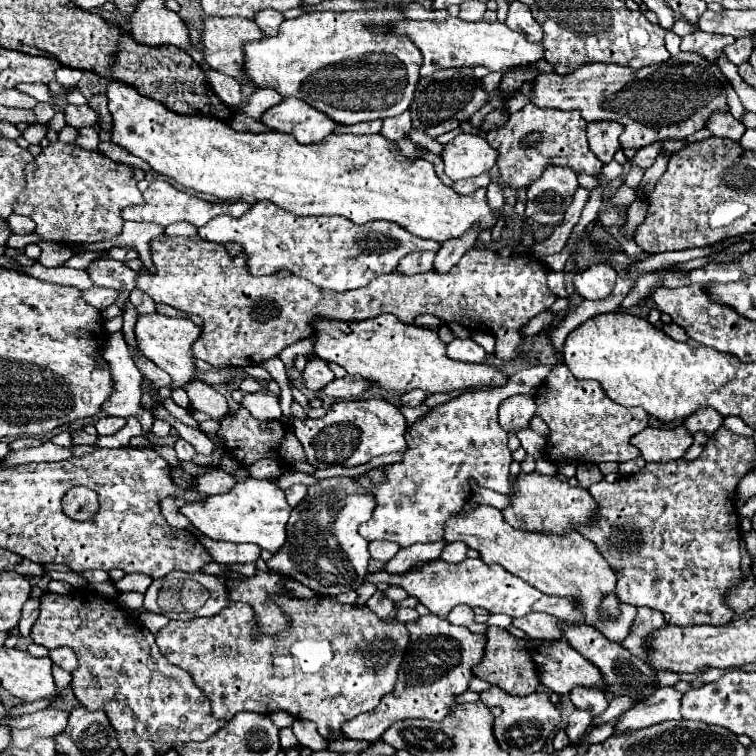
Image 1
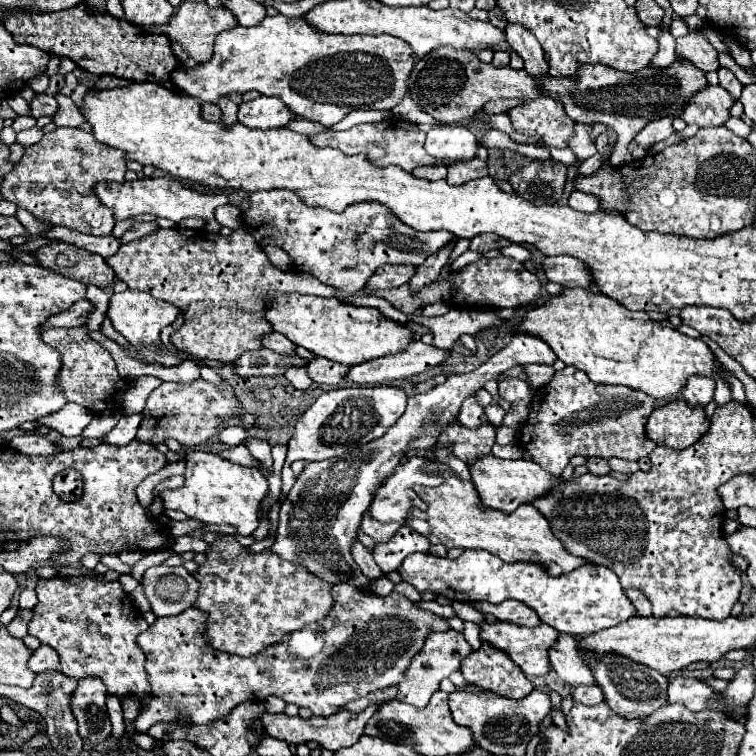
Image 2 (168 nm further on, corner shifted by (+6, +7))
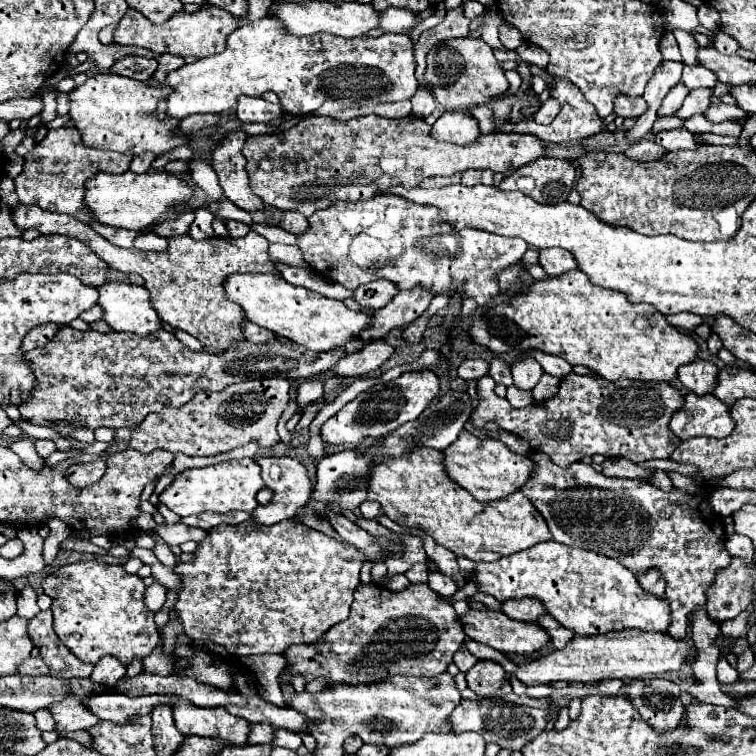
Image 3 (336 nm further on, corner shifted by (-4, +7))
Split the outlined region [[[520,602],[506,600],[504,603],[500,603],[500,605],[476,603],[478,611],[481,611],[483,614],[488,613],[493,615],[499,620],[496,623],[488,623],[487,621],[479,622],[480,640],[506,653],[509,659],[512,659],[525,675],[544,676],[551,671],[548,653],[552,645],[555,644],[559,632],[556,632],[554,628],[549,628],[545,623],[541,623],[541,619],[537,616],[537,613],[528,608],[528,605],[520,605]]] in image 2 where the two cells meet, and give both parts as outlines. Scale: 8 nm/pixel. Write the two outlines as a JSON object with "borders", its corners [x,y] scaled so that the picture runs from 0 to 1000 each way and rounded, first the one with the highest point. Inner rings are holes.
{"borders":[[[[669,794],[661,800],[651,798],[630,798],[630,806],[639,812],[648,812],[660,821],[667,821],[693,829],[710,829],[716,827],[716,819],[698,800],[688,800],[689,795]]],[[[644,821],[634,823],[635,847],[639,851],[648,852],[660,861],[669,864],[673,872],[677,872],[694,893],[712,894],[722,893],[729,888],[728,873],[725,873],[726,858],[734,852],[739,836],[735,832],[726,831],[721,824],[710,829],[693,829],[667,821],[646,824]]]]}

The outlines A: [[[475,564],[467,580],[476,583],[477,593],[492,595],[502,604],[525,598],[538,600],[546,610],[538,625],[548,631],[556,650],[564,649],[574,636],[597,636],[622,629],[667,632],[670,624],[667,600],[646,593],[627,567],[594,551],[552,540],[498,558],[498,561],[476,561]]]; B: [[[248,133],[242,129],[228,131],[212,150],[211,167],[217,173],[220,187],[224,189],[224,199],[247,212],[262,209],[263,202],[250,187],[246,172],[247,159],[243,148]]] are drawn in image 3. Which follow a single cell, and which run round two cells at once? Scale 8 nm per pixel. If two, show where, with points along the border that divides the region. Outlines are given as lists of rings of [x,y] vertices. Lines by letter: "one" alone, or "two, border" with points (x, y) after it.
A: two, border (546, 613), (548, 612), (575, 635)
B: one

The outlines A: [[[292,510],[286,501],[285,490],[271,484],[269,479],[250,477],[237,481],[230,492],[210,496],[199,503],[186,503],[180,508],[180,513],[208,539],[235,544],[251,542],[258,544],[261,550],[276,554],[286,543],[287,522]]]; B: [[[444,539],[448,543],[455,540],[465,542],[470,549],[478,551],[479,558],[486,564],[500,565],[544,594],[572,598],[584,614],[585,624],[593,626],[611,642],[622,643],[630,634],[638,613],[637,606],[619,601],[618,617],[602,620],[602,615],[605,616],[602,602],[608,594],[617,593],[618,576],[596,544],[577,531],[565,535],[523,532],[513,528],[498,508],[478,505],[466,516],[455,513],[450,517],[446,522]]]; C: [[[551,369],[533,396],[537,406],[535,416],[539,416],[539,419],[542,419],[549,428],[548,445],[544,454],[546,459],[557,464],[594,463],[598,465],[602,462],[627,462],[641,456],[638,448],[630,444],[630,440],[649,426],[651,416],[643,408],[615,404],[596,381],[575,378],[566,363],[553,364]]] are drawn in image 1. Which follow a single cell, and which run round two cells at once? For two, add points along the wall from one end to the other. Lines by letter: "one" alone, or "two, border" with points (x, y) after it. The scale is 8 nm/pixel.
A: one
B: one
C: one

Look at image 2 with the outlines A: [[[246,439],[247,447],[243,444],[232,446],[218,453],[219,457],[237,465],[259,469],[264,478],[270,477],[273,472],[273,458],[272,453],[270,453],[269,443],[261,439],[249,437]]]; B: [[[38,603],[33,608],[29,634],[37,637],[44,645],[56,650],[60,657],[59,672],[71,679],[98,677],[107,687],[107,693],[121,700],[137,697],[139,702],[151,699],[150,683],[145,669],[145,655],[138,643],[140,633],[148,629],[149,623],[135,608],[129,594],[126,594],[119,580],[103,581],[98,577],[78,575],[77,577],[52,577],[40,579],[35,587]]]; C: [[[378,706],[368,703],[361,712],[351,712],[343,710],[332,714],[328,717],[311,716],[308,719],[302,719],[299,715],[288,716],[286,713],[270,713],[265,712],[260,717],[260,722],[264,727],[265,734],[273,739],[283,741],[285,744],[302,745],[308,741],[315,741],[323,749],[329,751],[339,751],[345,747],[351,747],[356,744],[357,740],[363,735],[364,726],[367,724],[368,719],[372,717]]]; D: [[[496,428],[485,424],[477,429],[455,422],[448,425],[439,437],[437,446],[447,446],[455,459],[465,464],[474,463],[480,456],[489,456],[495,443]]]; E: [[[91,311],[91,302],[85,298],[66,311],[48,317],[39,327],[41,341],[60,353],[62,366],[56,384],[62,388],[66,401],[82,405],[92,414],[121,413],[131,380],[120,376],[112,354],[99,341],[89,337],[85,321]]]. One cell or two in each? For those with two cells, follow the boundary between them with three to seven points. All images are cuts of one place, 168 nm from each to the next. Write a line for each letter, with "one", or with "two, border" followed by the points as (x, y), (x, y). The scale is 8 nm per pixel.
A: two, border (247, 447), (247, 450), (256, 459), (271, 468)
B: one
C: one
D: one
E: two, border (84, 326), (52, 327), (41, 332)

